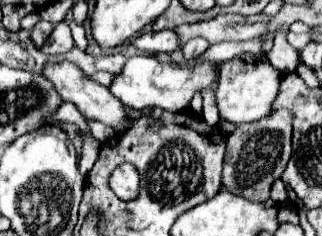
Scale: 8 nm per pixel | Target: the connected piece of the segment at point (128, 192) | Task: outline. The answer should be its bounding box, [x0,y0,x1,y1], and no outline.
[110,163,138,199]

